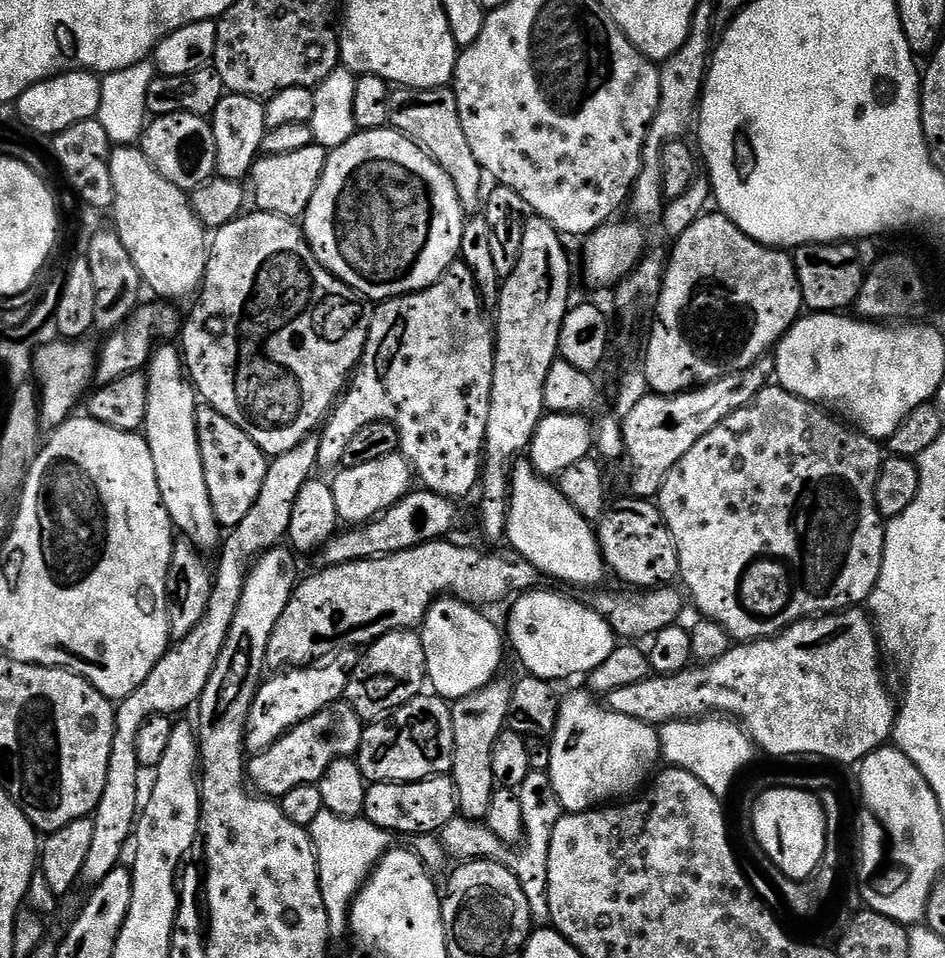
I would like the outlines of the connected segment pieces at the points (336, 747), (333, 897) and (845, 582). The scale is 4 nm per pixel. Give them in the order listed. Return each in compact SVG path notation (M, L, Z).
M347 702L331 704L314 714L314 718L298 722L298 726L278 738L274 746L255 753L246 764L247 779L251 787L265 798L282 798L298 786L319 785L320 779L335 760L355 757L365 727L365 721L361 720L360 715Z
M322 811L310 826L312 845L316 851L316 869L322 902L326 906L328 922L333 933L345 931L352 899L368 881L376 863L393 847L393 833L374 826L368 820L342 818L333 812Z
M769 386L769 387L767 387L767 388L764 388L764 389L762 389L762 391L761 391L761 392L760 392L760 393L759 393L759 394L758 394L758 398L754 398L754 399L753 399L753 400L751 400L751 401L750 401L750 403L748 403L748 404L747 404L747 405L746 405L746 406L742 406L742 410L734 410L734 411L733 411L733 412L731 412L731 413L730 413L730 415L729 415L729 416L728 416L728 417L726 417L726 419L725 419L725 420L723 420L723 421L722 421L722 422L718 422L718 426L714 426L714 430L710 430L710 434L706 434L706 435L705 435L705 436L703 436L703 437L702 437L702 438L698 438L698 442L694 442L694 446L693 446L693 448L691 448L691 450L690 450L690 451L688 451L688 452L687 452L687 453L686 453L686 455L684 455L684 456L683 456L683 458L682 458L682 459L680 459L680 461L679 461L679 462L678 462L678 463L676 463L676 465L675 465L675 466L674 466L674 470L670 470L670 474L666 474L666 478L665 478L665 479L664 479L664 481L663 481L663 482L662 482L662 486L661 486L661 487L660 487L660 495L659 495L659 497L658 497L658 507L659 507L659 509L660 509L660 516L661 516L661 518L663 518L663 519L664 519L664 525L666 525L666 526L667 526L667 527L668 527L668 533L669 533L669 534L671 534L671 536L672 536L672 537L673 537L673 538L674 538L674 546L675 546L675 547L676 547L676 549L677 549L677 550L678 550L678 562L679 562L679 563L680 563L680 574L679 574L679 579L680 579L680 580L681 580L681 581L683 581L683 580L684 580L684 584L685 584L685 586L686 586L686 587L688 587L688 592L689 592L689 593L688 593L688 592L687 592L687 595L688 595L688 596L689 596L689 597L690 597L690 600L691 600L691 596L690 596L690 595L692 595L692 600L693 600L693 602L694 602L694 603L696 603L696 608L697 608L697 610L698 610L698 611L700 611L700 613L699 613L699 615L700 615L700 616L701 616L701 617L703 617L703 619L705 619L705 620L712 620L712 621L714 621L714 623L715 623L715 624L717 624L717 625L718 625L718 626L720 626L720 627L721 627L721 628L722 628L722 630L724 630L724 631L725 631L725 632L726 632L726 634L727 634L727 635L728 635L728 636L731 636L731 637L732 637L732 639L733 639L733 641L736 641L736 642L751 642L751 641L753 641L753 640L766 640L766 639L768 639L768 637L769 637L769 636L776 636L776 635L778 635L778 633L779 633L779 632L782 632L782 631L784 631L784 629L785 629L785 628L788 628L788 627L789 627L789 626L790 626L790 625L791 625L791 624L796 624L796 623L797 623L797 622L798 622L798 621L800 621L800 620L807 620L807 619L809 619L809 618L819 618L819 617L821 617L821 616L823 616L823 615L825 615L825 614L831 614L831 613L834 613L834 612L843 612L843 611L845 611L845 610L848 610L848 609L851 609L851 608L852 608L852 607L853 607L853 606L860 606L860 605L863 605L863 604L864 604L864 603L865 603L865 601L867 601L867 598L868 598L868 596L869 596L869 595L870 595L870 594L871 594L871 593L872 593L872 591L873 591L873 590L874 590L874 586L875 586L875 585L876 585L876 583L877 583L877 582L878 582L878 578L879 578L879 577L880 577L880 571L881 571L881 570L882 570L882 558L883 558L883 557L884 557L884 529L885 529L885 525L884 525L884 524L883 524L883 523L882 523L882 517L881 517L881 514L880 514L880 511L878 511L878 509L876 509L876 479L877 479L877 478L878 478L878 474L879 474L879 473L880 473L880 465L881 465L881 463L882 463L882 455L881 455L881 456L880 456L880 448L881 448L881 445L880 445L880 444L879 444L879 443L877 443L877 441L875 441L875 440L872 440L872 439L870 439L870 437L868 437L868 436L865 436L865 435L864 435L864 433L862 433L862 432L858 432L858 431L856 431L856 429L855 429L855 428L853 428L853 427L851 427L851 426L849 426L849 425L848 425L848 424L847 424L847 423L844 423L844 422L841 422L841 421L840 421L840 420L839 420L839 419L837 419L837 417L836 417L836 416L835 416L835 415L832 415L832 414L829 414L829 413L828 413L828 412L827 412L827 411L825 411L825 409L823 409L823 408L821 408L821 407L819 407L819 406L817 406L817 405L814 405L814 404L811 404L811 402L809 402L809 400L803 400L803 399L802 399L802 398L798 398L798 397L797 397L797 396L795 396L795 395L794 395L794 394L790 394L790 393L789 393L789 392L787 392L787 390L786 390L786 389L784 389L784 388L782 388L782 387L779 387L779 386Z

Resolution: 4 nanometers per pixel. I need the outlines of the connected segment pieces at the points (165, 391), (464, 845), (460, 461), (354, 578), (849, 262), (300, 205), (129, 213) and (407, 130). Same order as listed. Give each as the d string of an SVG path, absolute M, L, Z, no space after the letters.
M168 342L161 343L148 361L148 401L142 435L150 446L150 458L154 458L154 474L158 474L158 494L162 494L162 506L166 506L175 531L201 553L215 553L222 543L222 529L202 466L202 450L196 429L198 393L186 375L181 349L172 346Z
M529 771L528 777L523 780L522 786L516 790L516 793L519 798L519 806L522 809L524 826L523 842L518 847L510 847L502 843L485 823L472 821L461 816L452 819L446 827L442 828L438 839L444 848L445 855L449 859L456 859L456 862L477 859L492 860L511 870L511 873L518 878L518 884L526 895L533 925L535 927L547 927L551 923L548 900L550 835L561 818L562 809L557 800L557 795L554 794L552 780L549 779L547 771Z
M457 262L451 264L444 277L428 288L410 296L383 301L377 308L380 309L370 316L368 341L359 365L319 433L316 463L321 469L339 469L346 442L350 442L352 435L358 434L362 426L394 418L400 430L403 451L428 452L427 487L430 491L445 496L447 500L463 501L463 496L477 491L480 482L496 357L494 328L489 317L488 320L484 317L486 308L480 299L480 289L467 266Z
M441 538L438 540L427 540L422 546L414 546L410 550L402 550L395 552L389 556L375 556L372 560L359 560L358 562L350 562L349 564L334 564L331 566L321 567L321 572L316 572L313 576L308 576L297 583L296 589L292 592L292 597L288 599L286 610L282 610L282 618L278 618L278 622L272 631L272 637L268 643L266 650L266 664L269 669L280 670L290 668L302 668L311 665L313 662L323 661L325 658L332 658L341 650L356 650L356 647L367 646L373 644L379 636L385 636L391 632L399 632L401 630L412 630L417 626L423 625L424 616L428 612L428 607L432 605L435 600L441 599L445 594L457 600L464 601L465 604L473 606L484 606L480 604L496 604L499 600L507 601L509 599L508 592L511 594L523 594L529 590L537 587L538 573L534 565L526 562L526 558L522 558L522 554L511 550L505 552L479 552L476 548L459 548L456 544L451 544L453 541L448 538Z
M833 242L830 244L801 244L791 253L793 266L797 270L798 285L801 286L803 307L809 313L843 313L856 303L862 290L866 267L859 262L855 243Z
M312 143L302 150L294 150L291 154L261 155L252 165L250 181L250 200L257 209L269 212L275 216L289 218L303 217L308 208L310 198L322 178L322 170L328 161L329 149L321 148L319 144Z
M116 146L110 154L110 178L114 182L114 202L110 215L114 223L114 231L122 238L122 246L126 246L126 254L130 254L130 262L138 270L143 287L157 292L157 297L168 302L181 302L197 295L204 283L204 271L208 265L209 237L200 219L194 214L189 193L183 188L174 186L174 182L166 182L158 170L146 158L139 146Z
M397 87L388 97L390 102L389 125L401 132L403 136L410 139L424 149L432 161L446 174L450 174L450 182L458 190L458 198L464 203L465 209L472 208L481 203L482 191L480 183L486 180L485 173L480 171L478 158L474 158L470 150L470 142L466 142L466 134L462 131L462 118L458 114L458 102L456 94L451 87L443 88L406 88Z

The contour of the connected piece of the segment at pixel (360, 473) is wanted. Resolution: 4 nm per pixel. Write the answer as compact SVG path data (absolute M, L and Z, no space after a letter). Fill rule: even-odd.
M403 455L387 456L378 458L374 462L366 462L366 466L354 466L353 468L340 468L335 473L336 480L331 481L332 493L334 494L334 506L338 506L338 514L341 521L348 526L359 526L375 520L386 510L390 510L401 498L407 496L412 484L412 468L403 460Z

